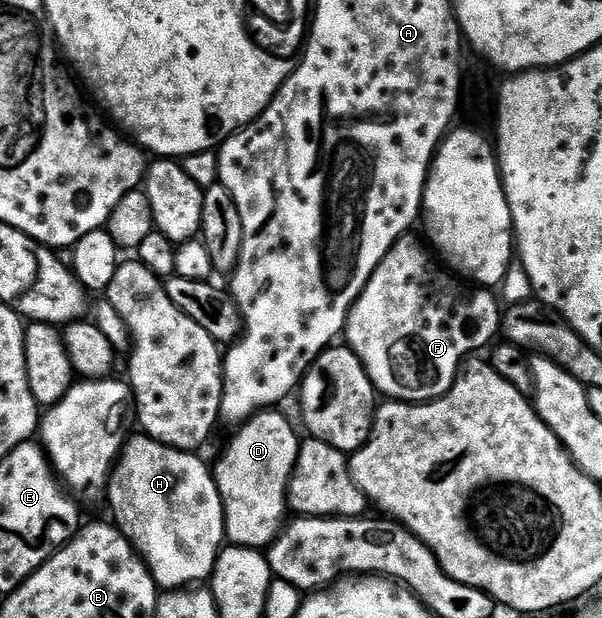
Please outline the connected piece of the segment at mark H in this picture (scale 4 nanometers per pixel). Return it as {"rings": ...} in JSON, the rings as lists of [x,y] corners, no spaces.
{"rings":[[[145,435],[137,436],[138,437],[131,436],[126,444],[122,446],[122,451],[118,454],[118,460],[114,463],[114,472],[110,474],[108,494],[110,493],[110,509],[114,512],[114,517],[112,517],[113,524],[117,525],[124,536],[130,540],[130,544],[133,545],[139,557],[145,560],[146,566],[149,567],[150,573],[154,576],[154,582],[158,585],[159,590],[173,591],[183,587],[194,587],[199,583],[209,582],[210,578],[214,576],[214,568],[218,562],[218,554],[222,552],[224,546],[227,544],[224,503],[222,502],[220,491],[214,482],[211,466],[209,464],[205,465],[205,463],[198,458],[199,454],[197,452],[173,449],[151,437]]]}

